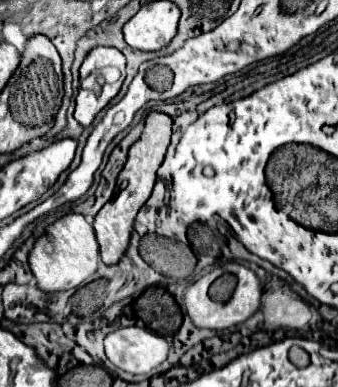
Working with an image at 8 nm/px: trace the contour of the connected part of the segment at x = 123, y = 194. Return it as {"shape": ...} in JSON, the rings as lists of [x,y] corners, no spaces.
{"shape":[[[151,112],[145,120],[141,138],[129,148],[127,164],[123,166],[123,170],[119,174],[119,182],[125,182],[125,188],[113,200],[109,200],[95,216],[93,226],[95,226],[97,240],[99,240],[99,252],[101,252],[103,264],[107,264],[107,266],[117,264],[121,260],[121,256],[127,252],[135,216],[153,192],[153,186],[157,180],[157,170],[163,164],[163,158],[165,158],[165,152],[169,146],[169,136],[171,136],[171,118],[161,112]]]}

